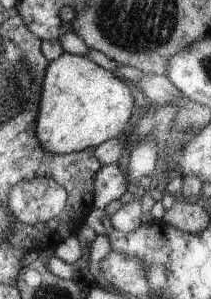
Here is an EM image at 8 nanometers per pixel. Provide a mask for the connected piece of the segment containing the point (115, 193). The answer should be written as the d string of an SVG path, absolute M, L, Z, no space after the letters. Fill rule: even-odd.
M119 163L103 164L93 178L94 197L93 203L96 208L104 207L122 197L127 191L128 178L119 169Z

